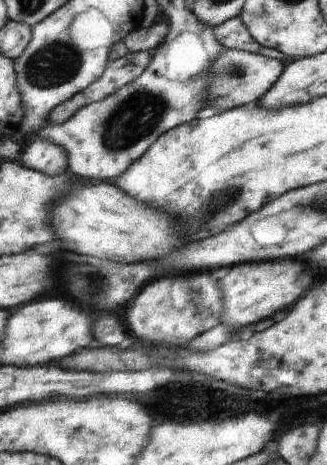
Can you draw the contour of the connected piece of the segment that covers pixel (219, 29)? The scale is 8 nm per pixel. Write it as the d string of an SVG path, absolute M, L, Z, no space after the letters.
M239 16L228 19L221 25L216 26L215 31L217 32L219 43L222 44L225 49L235 48L255 54L263 54L268 58L278 56L284 64L291 60L291 58L285 54L278 55L274 49L259 45L259 43L251 37L247 27L245 27L243 20Z

